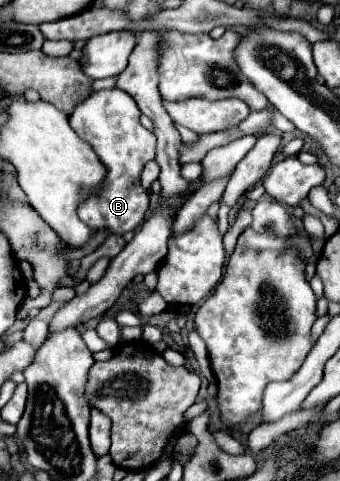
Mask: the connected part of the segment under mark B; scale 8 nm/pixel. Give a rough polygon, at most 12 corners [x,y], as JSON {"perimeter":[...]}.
{"perimeter":[[120,88],[92,92],[70,126],[106,166],[78,206],[92,230],[144,222],[140,172],[156,136]]}

